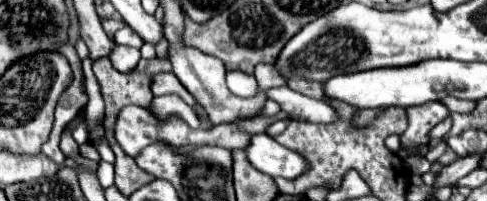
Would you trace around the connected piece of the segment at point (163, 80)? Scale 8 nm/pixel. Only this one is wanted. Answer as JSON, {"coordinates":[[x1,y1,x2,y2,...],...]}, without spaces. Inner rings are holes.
{"coordinates":[[160,72,153,77,151,90,154,96,161,96,165,94,177,94,179,98,183,98,197,114,197,108,195,108,195,100,193,96,185,90,185,86,177,80,177,76,173,72]]}

